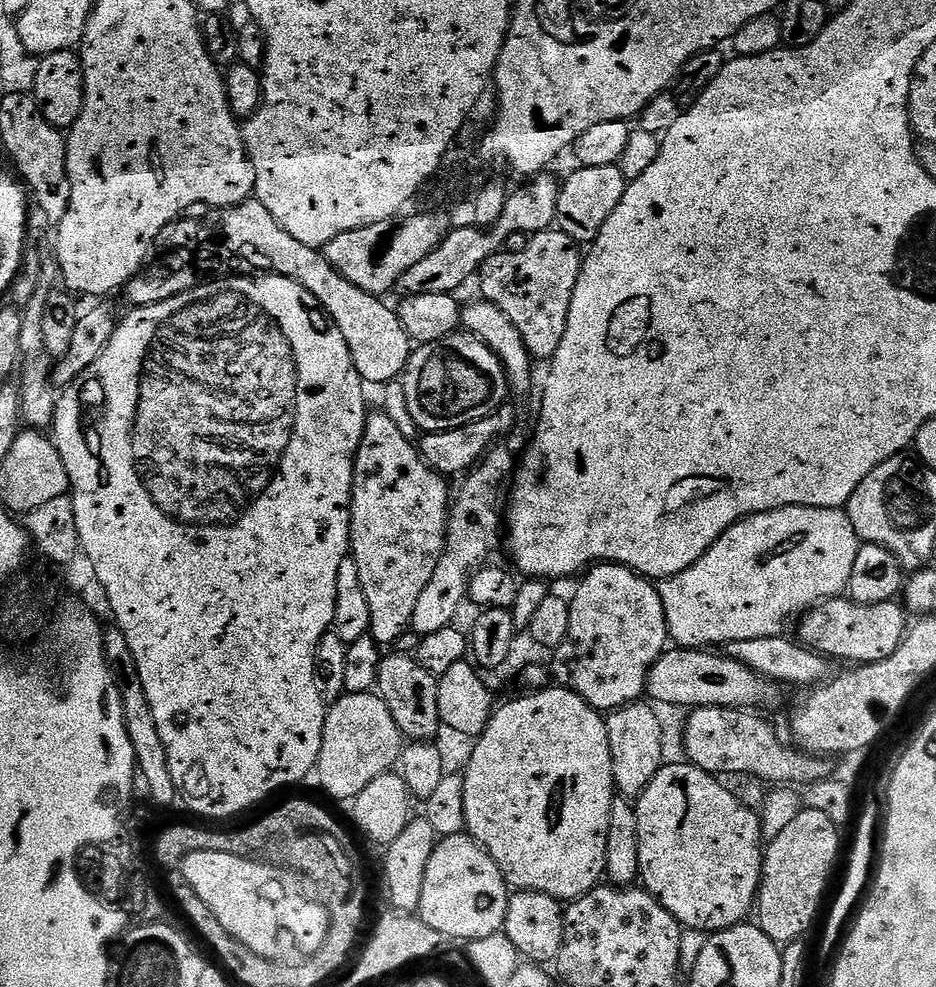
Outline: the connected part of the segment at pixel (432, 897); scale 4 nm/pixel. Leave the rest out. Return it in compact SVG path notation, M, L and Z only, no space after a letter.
M467 834L446 836L437 843L434 854L430 854L426 878L422 878L418 916L449 941L490 938L503 929L509 895L508 883L486 849Z

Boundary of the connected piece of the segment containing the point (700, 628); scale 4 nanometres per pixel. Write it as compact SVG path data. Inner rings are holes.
M794 506L739 520L690 570L682 570L682 574L659 585L669 639L677 647L706 650L734 641L783 635L792 618L797 619L816 605L847 593L861 543L844 508Z

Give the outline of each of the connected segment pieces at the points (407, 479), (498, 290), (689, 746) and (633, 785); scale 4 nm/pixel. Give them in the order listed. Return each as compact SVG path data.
M376 410L364 423L364 434L356 455L352 479L352 542L350 559L358 566L358 578L362 578L362 590L370 606L371 639L380 644L392 644L400 640L412 627L418 598L426 590L426 582L434 578L434 570L444 553L444 541L448 539L448 514L450 511L449 481L440 476L420 457L419 447L407 440L390 422L383 410Z
M549 230L537 232L529 239L523 251L510 253L501 250L488 256L486 262L480 267L478 281L480 280L479 295L489 300L514 326L518 326L518 334L526 342L526 350L533 361L551 361L552 356L562 346L562 334L566 334L566 322L570 318L570 302L574 298L574 286L578 282L580 265L582 263L582 248L575 240L570 239L564 232Z
M697 708L689 711L688 724L685 727L685 754L694 766L706 770L711 776L729 778L728 776L757 776L768 784L800 784L807 786L823 781L823 759L810 756L791 743L783 744L776 737L776 732L763 720L763 715L742 708Z
M637 702L628 704L607 713L608 737L610 738L610 754L612 755L612 773L616 783L616 792L621 797L639 798L650 786L654 774L664 764L662 754L662 727L658 726L651 703Z

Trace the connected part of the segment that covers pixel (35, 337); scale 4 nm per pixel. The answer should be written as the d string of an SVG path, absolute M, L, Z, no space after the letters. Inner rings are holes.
M54 257L48 269L40 268L40 276L33 297L30 298L27 306L22 309L23 320L21 341L19 342L22 361L20 375L22 374L22 378L19 377L18 380L20 386L20 411L21 419L34 430L44 430L51 427L55 418L56 396L51 383L52 357L46 350L43 341L42 321L45 317L47 299L52 291L57 289L60 277L60 263Z

